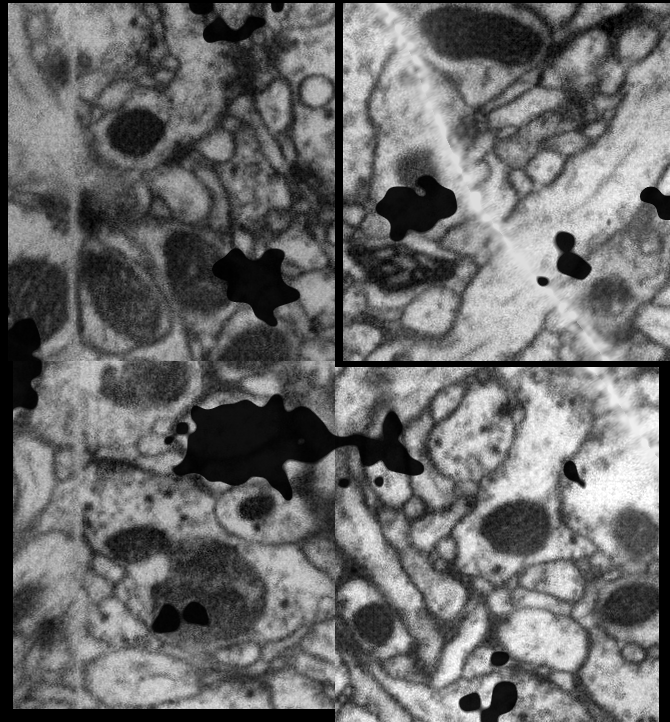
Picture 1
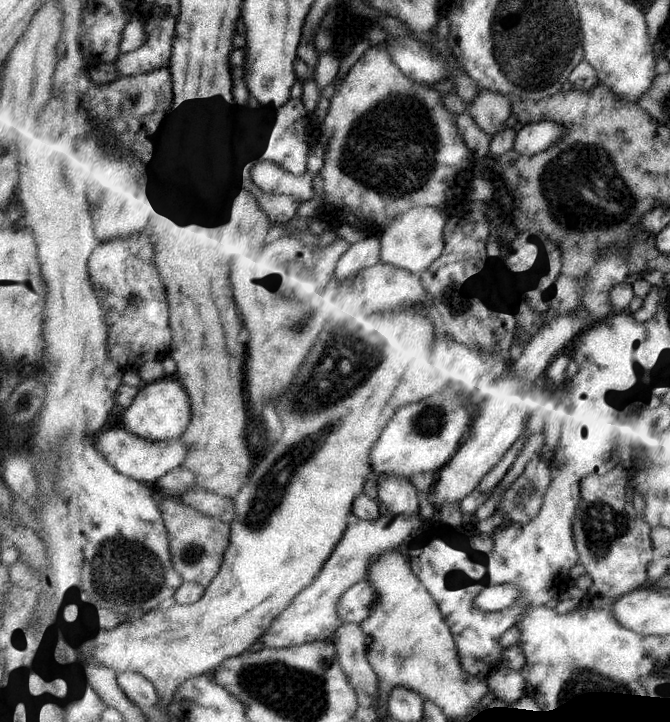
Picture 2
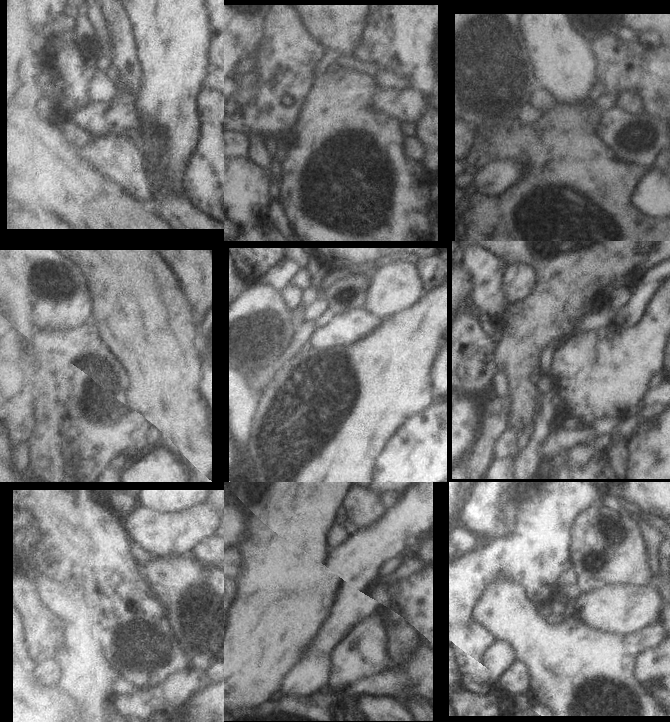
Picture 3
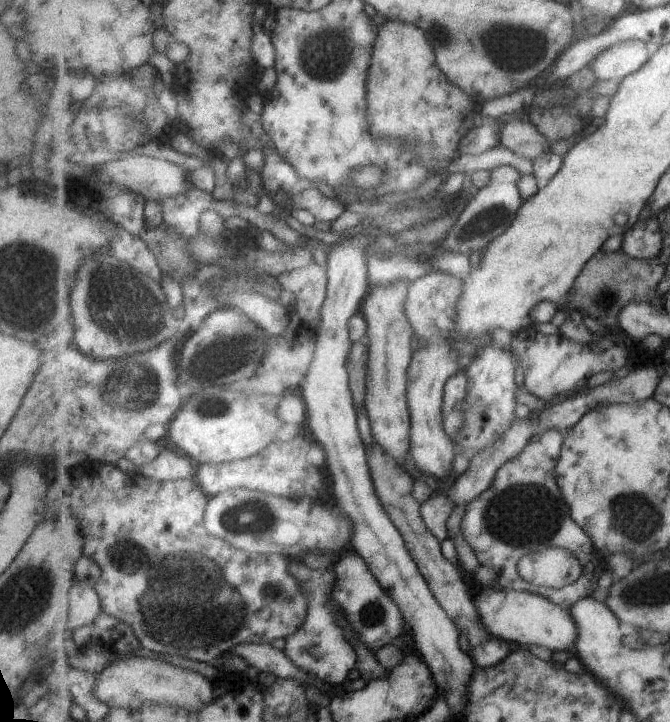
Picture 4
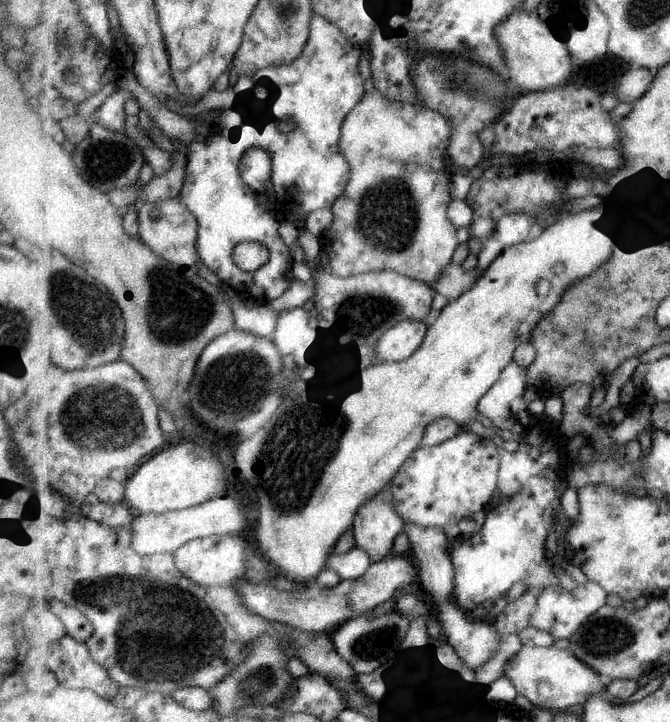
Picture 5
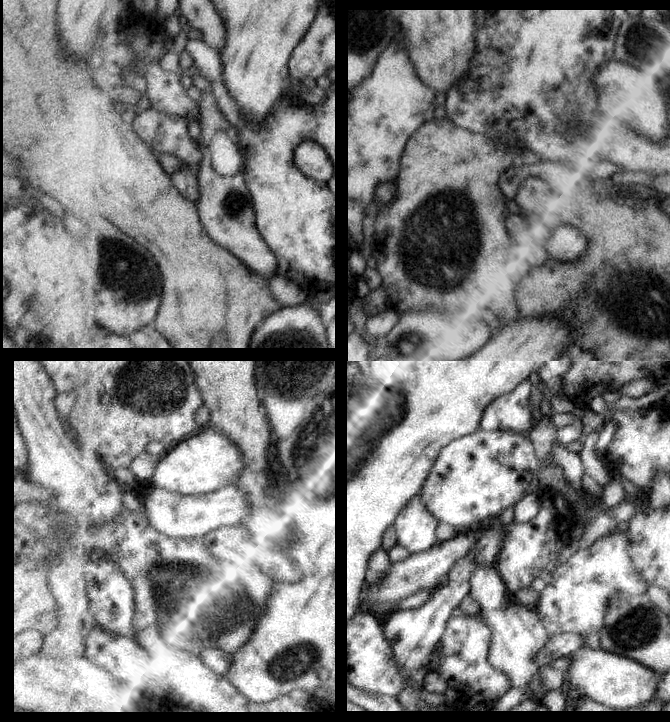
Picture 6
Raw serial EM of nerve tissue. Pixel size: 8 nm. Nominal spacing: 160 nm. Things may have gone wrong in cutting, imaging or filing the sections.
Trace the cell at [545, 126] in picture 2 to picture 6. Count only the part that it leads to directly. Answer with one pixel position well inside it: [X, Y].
[571, 245]

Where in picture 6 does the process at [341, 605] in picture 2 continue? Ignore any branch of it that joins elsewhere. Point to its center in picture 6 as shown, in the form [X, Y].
[373, 666]

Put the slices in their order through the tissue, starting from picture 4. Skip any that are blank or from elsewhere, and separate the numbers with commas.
4, 1, 5, 6, 3, 2

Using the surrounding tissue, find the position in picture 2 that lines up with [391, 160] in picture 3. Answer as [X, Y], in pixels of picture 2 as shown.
[443, 122]

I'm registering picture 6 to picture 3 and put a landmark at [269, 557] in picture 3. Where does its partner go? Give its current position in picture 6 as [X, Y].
[294, 560]

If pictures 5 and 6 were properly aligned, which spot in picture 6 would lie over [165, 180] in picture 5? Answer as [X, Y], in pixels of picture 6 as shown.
[220, 158]

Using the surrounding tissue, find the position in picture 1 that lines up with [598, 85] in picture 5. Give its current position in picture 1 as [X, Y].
[616, 34]

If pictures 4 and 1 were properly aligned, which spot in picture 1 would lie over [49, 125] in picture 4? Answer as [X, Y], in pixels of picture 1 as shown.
[61, 135]

